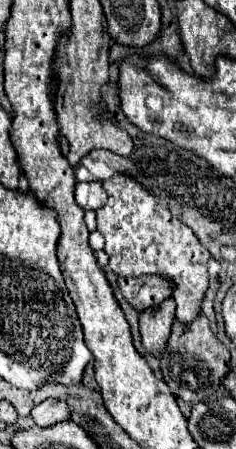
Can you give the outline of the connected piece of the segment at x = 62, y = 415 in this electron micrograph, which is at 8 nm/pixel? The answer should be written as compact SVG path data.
M48 398L40 402L38 406L34 406L30 414L38 426L52 426L52 424L60 424L70 418L70 406L62 400Z

